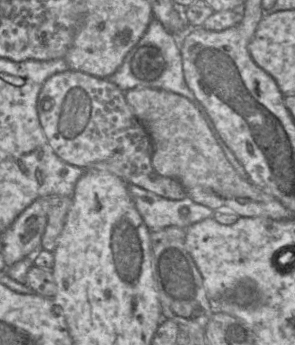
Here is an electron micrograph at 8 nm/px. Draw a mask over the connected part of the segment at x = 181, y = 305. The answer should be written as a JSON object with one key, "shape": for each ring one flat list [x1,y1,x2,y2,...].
{"shape":[[167,227,150,232,153,272,162,310,162,317,175,321,179,326,198,325,205,329,214,313,207,297,202,276,185,246,185,230]]}

